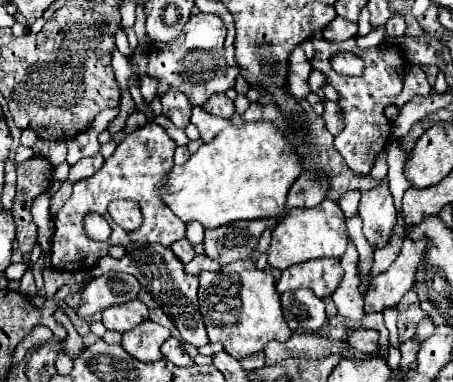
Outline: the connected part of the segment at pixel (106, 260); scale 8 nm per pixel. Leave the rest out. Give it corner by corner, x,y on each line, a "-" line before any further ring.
128,243
126,245
126,253
122,259
112,259
112,257
102,257
96,265
96,269
92,269
92,275
100,277
108,271
122,271
122,273
130,273
134,275
140,285
146,289
146,293
150,293
154,297
154,301
164,309
164,313
170,317
170,321
176,325
176,329
180,331
182,339
194,347
202,347
208,343
206,337
206,329
198,311
198,277
190,275
184,271
182,261
172,253
170,247
162,247
158,243
152,245
144,245
144,243

